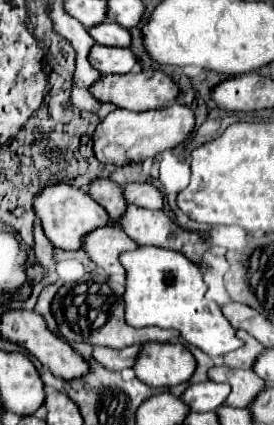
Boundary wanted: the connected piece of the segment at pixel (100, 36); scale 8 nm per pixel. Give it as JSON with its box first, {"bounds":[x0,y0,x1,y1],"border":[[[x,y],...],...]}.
{"bounds":[87,21,131,47],"border":[[[103,21],[99,25],[93,25],[87,29],[87,33],[95,39],[99,45],[115,45],[115,47],[129,47],[131,35],[127,29],[113,21]]]}

